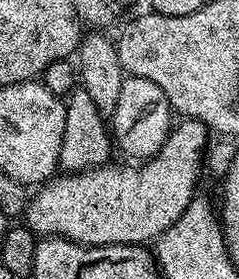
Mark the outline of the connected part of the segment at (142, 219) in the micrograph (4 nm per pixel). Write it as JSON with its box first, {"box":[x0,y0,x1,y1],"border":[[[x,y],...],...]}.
{"box":[23,118,211,247],"border":[[[182,118],[170,130],[167,141],[163,141],[159,153],[151,159],[144,160],[140,166],[106,165],[92,167],[90,171],[58,174],[40,184],[34,190],[37,191],[34,195],[32,192],[23,216],[24,226],[38,237],[70,239],[72,243],[84,243],[87,247],[106,247],[116,243],[148,244],[182,217],[187,205],[191,204],[193,195],[198,193],[197,182],[201,179],[201,162],[205,159],[205,146],[208,145],[209,138],[211,132],[205,124],[198,119]]]}

